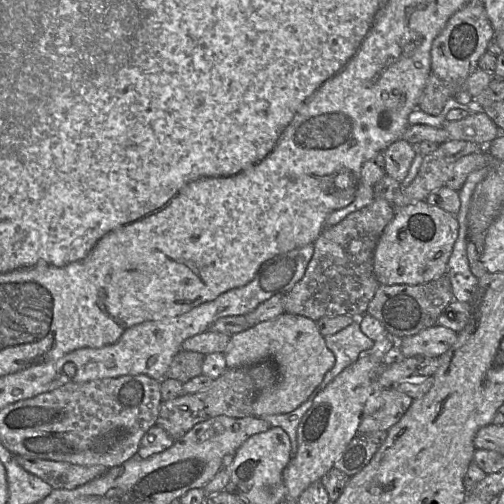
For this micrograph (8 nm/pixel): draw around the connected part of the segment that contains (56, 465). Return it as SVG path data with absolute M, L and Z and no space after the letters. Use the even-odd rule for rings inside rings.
M14 455L14 458L25 471L40 478L53 489L75 489L102 476L109 470L102 465L81 466L20 455Z

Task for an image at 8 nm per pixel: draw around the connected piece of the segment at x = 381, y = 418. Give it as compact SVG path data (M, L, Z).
M390 387L382 391L383 405L368 415L358 426L358 435L363 436L374 431L387 431L396 424L409 408L413 399Z

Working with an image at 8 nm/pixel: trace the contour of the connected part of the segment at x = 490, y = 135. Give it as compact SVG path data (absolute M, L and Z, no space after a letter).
M484 112L471 113L461 120L450 121L445 118L443 128L448 132L449 139L474 142L481 147L486 147L503 134Z

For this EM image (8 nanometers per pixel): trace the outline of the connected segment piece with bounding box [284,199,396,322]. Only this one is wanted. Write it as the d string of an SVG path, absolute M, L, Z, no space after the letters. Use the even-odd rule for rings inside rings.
M374 199L370 205L349 214L335 226L324 228L313 243L313 255L303 277L285 293L285 313L302 315L315 322L326 316L348 315L358 319L366 314L379 286L373 271L375 248L383 230L393 219L395 210L392 203L384 199Z

